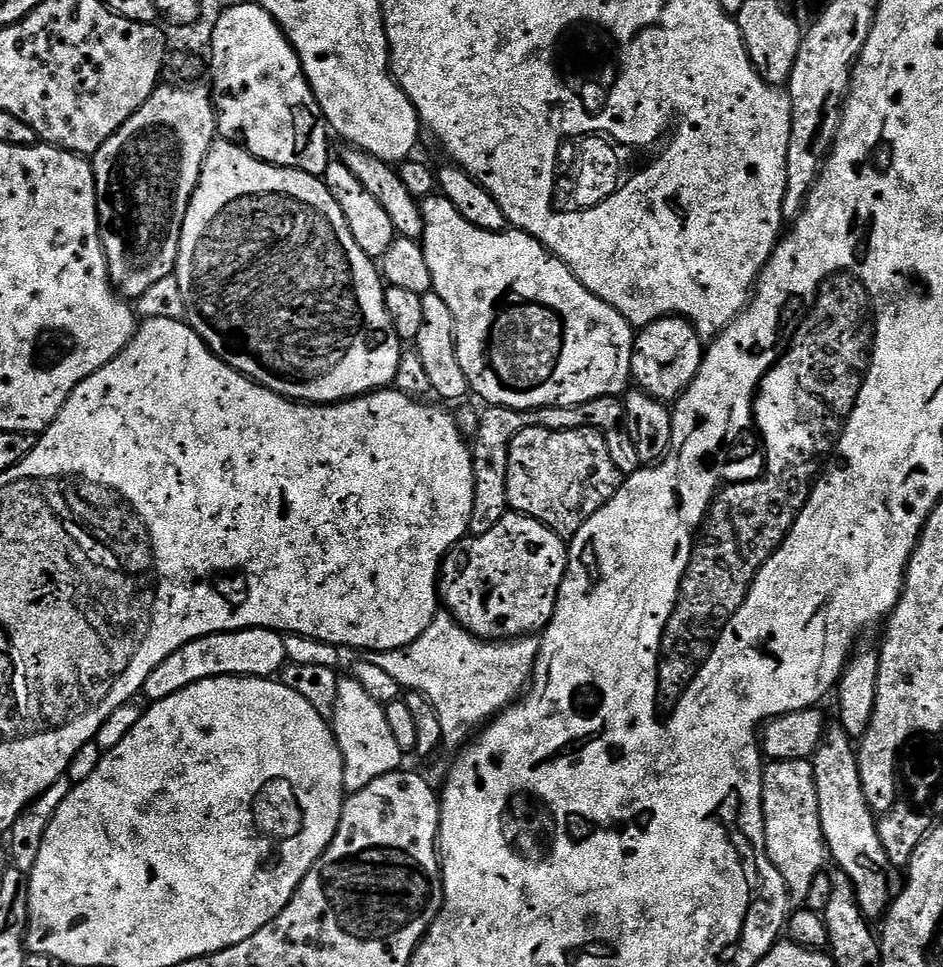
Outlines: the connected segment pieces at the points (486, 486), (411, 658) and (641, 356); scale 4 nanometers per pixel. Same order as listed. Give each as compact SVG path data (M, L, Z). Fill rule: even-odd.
M603 396L578 406L534 408L531 412L523 412L513 408L485 407L480 418L480 433L476 440L480 441L474 444L474 455L472 457L475 484L472 489L472 516L466 521L467 531L472 536L481 536L490 530L494 530L494 526L498 526L498 522L502 522L502 518L510 510L508 491L506 490L510 442L519 432L527 428L549 428L550 430L592 428L595 432L600 432L604 436L606 446L616 463L616 469L621 474L630 477L642 467L638 450L635 449L634 442L625 428L624 400L621 397Z
M440 610L433 615L430 626L426 626L426 630L417 640L409 640L404 648L373 651L370 658L374 666L382 666L386 674L391 674L394 682L398 682L401 689L420 692L431 704L442 706L439 714L440 725L445 728L443 743L459 749L469 743L473 735L472 727L475 724L487 725L505 708L509 708L523 697L526 689L531 685L539 653L540 641L535 635L518 636L515 640L481 640L475 632L468 631L455 616Z
M664 316L661 320L655 320L653 324L647 324L645 328L635 333L632 346L632 380L635 387L663 402L675 401L677 396L688 389L690 382L694 382L694 374L698 374L705 351L702 337L696 333L696 327L685 317Z

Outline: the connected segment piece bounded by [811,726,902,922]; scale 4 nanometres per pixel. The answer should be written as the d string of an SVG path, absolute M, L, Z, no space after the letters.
M829 727L825 731L824 740L817 746L811 763L814 784L818 790L824 841L828 844L831 859L840 863L837 864L839 869L847 874L848 880L854 886L858 906L864 917L869 922L879 921L892 907L893 899L902 884L902 876L883 849L877 813L866 802L860 777L858 748L853 737L846 734L844 727Z

